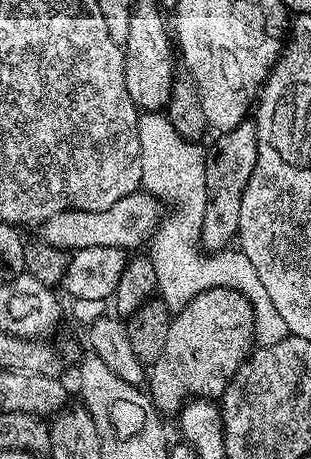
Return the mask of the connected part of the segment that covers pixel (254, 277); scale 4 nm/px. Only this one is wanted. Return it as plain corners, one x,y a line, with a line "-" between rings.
142,112
138,117
138,133
142,151
142,188
157,200
167,205
174,204
174,213
171,216
169,213
159,223
148,241
148,255
152,266
156,266
157,295
167,308
177,310
186,308
188,302
192,302
196,294
204,294
204,290
227,288
242,292
254,311
255,341
265,346
283,340
288,334
284,318
280,318
272,298
268,298
268,290
264,290
260,282
260,274
256,274
256,266
248,262
246,255
241,250
223,250
207,256
200,251
198,243
202,235
202,211
206,208
206,158
204,148
201,148
203,145
182,139
172,126
169,115
162,112

